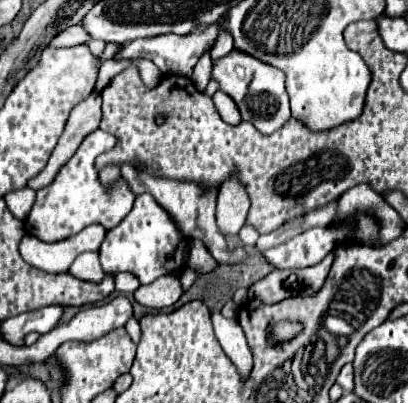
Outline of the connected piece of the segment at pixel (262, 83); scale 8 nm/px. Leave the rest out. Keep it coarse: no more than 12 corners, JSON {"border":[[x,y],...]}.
{"border":[[233,49],[211,79],[265,135],[291,117],[283,71]]}

